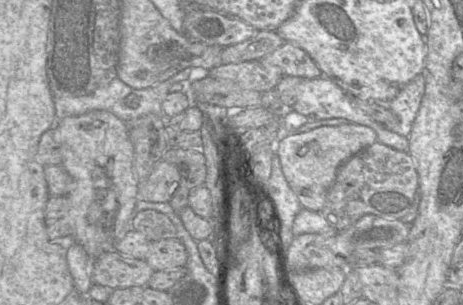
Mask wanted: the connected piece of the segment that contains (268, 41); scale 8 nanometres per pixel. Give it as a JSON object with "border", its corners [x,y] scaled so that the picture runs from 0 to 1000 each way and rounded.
{"border":[[[553,102],[549,118],[525,138],[484,154],[477,170],[479,210],[562,197],[607,154],[616,134],[596,102]]]}

